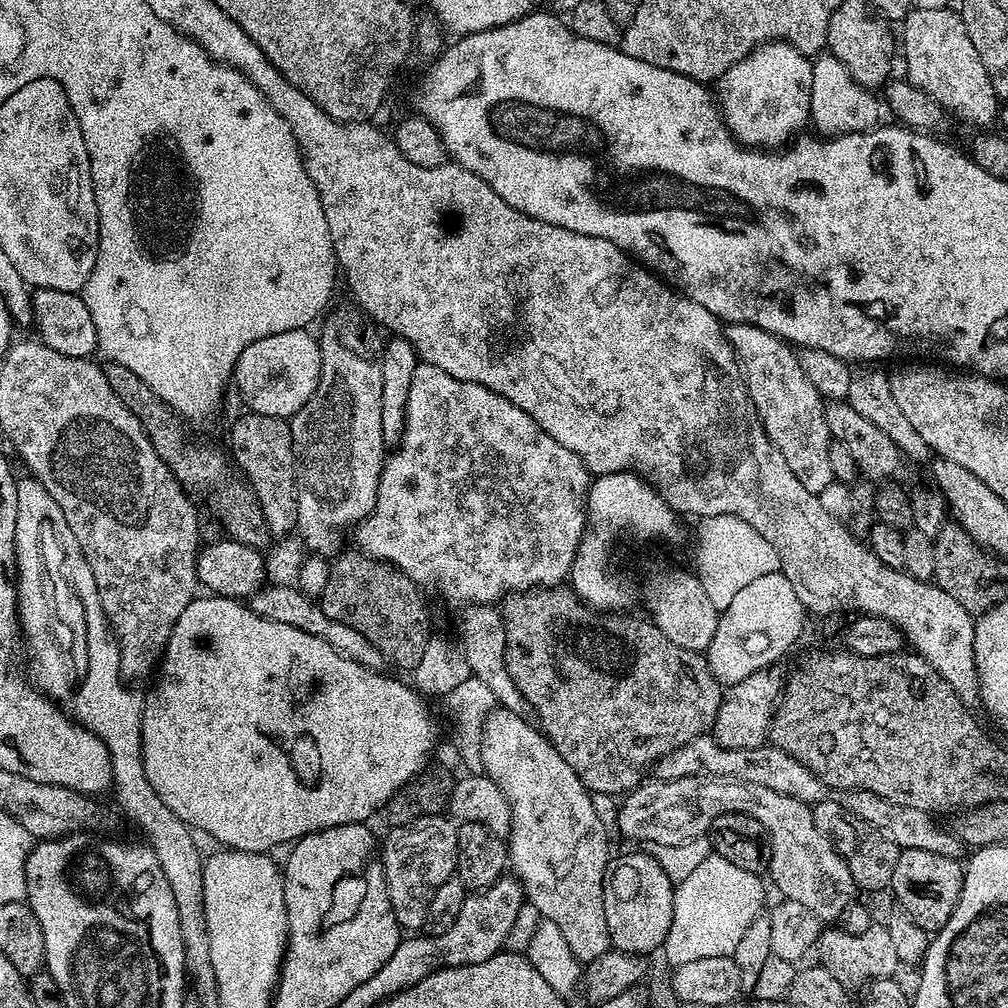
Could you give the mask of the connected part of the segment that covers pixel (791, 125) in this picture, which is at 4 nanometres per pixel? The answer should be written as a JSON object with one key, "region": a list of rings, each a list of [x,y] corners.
{"region":[[[785,40],[757,44],[749,56],[730,66],[715,85],[714,95],[724,125],[750,148],[776,150],[787,145],[809,123],[811,73],[812,60]]]}

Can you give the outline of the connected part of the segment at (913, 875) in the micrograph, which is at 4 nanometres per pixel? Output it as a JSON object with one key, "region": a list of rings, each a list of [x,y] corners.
{"region":[[[905,848],[896,859],[890,892],[896,895],[902,912],[925,932],[932,934],[950,918],[960,897],[963,881],[964,869],[959,859],[930,853],[929,850]]]}

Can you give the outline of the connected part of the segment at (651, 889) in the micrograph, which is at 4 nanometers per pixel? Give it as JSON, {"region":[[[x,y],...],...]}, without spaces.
{"region":[[[628,852],[625,856],[613,855],[604,870],[604,917],[606,936],[612,939],[611,947],[618,952],[631,952],[643,957],[644,952],[652,952],[663,945],[670,928],[670,918],[674,910],[674,880],[664,873],[664,868],[652,856],[644,852]]]}

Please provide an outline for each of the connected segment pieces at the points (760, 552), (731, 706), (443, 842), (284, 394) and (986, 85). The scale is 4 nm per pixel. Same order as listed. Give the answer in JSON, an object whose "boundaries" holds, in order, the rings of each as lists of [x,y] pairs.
{"boundaries":[[[[706,516],[699,521],[696,528],[696,577],[702,582],[702,590],[706,590],[706,598],[714,602],[718,610],[730,606],[730,601],[738,595],[742,586],[762,578],[762,574],[770,574],[780,567],[778,554],[774,554],[774,546],[754,530],[742,518],[733,516]]],[[[780,666],[763,668],[750,678],[742,678],[742,682],[731,685],[721,695],[720,709],[712,723],[711,736],[722,746],[730,750],[754,750],[765,747],[772,727],[772,714],[782,699],[786,683],[786,672]]],[[[444,814],[418,818],[409,824],[387,829],[388,837],[382,840],[382,847],[379,849],[380,861],[384,867],[390,906],[394,910],[394,918],[400,923],[401,929],[423,929],[428,923],[428,904],[434,898],[434,890],[438,890],[438,886],[442,886],[442,882],[453,879],[456,870],[456,859],[458,858],[456,830],[457,825]]],[[[303,328],[286,330],[282,334],[270,334],[270,338],[258,338],[258,342],[250,342],[250,346],[242,350],[236,363],[234,388],[236,384],[241,398],[244,399],[243,407],[247,411],[291,418],[298,410],[302,410],[302,406],[306,406],[306,402],[312,397],[318,386],[318,378],[322,370],[320,341],[313,333],[312,336],[310,333],[311,331]]],[[[951,7],[942,10],[922,10],[913,8],[902,21],[902,52],[904,48],[904,68],[906,78],[914,86],[918,86],[934,102],[940,104],[949,117],[957,116],[964,124],[977,124],[980,130],[987,129],[988,124],[997,119],[998,101],[996,91],[990,82],[990,74],[986,74],[986,66],[982,66],[982,58],[978,58],[978,50],[974,50],[974,42],[970,42],[970,34],[966,34],[966,26],[962,26],[959,11]]]]}

